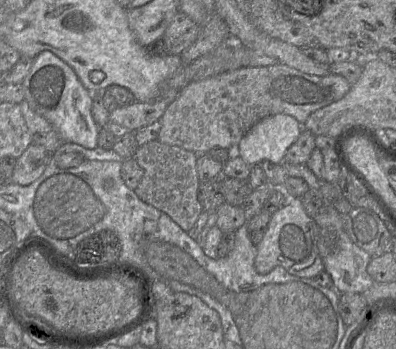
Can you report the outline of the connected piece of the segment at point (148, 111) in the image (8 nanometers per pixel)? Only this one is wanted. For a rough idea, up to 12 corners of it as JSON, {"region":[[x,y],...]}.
{"region":[[173,98],[134,101],[109,114],[136,132],[158,120]]}

